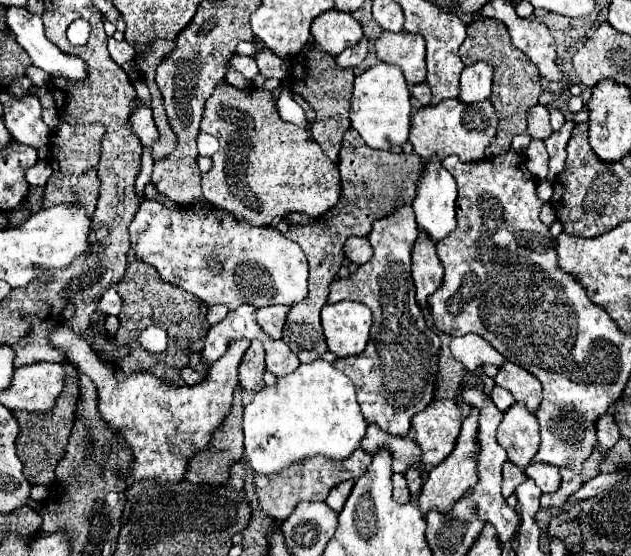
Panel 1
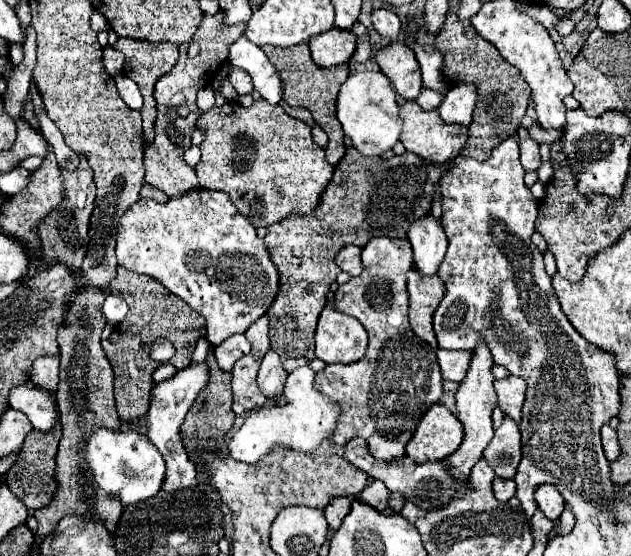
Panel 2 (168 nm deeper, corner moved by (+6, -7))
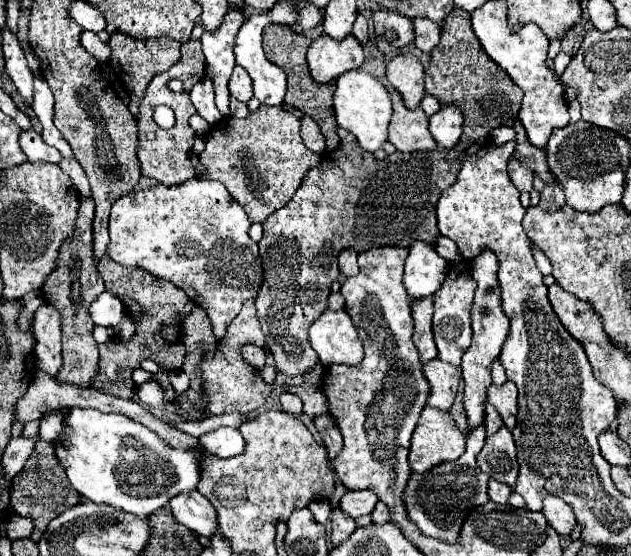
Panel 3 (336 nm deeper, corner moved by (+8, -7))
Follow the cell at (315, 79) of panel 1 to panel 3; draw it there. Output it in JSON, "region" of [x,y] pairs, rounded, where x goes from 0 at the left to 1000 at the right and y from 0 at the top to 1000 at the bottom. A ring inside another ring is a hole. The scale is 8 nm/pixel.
{"region":[[[423,45],[417,56],[417,88],[420,88],[423,106],[429,113],[436,113],[439,121],[445,121],[455,135],[455,167],[452,167],[448,185],[480,200],[483,207],[490,207],[509,228],[509,239],[518,250],[518,264],[528,268],[537,261],[534,221],[531,221],[531,207],[528,207],[528,156],[531,156],[531,149],[506,153],[493,142],[490,124],[487,124],[487,106],[483,106],[490,81],[493,81],[490,67],[458,52],[455,45]]]}

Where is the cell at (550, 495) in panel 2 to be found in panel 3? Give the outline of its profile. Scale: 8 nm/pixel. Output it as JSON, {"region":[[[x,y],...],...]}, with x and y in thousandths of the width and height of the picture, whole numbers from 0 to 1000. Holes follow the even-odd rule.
{"region":[[[867,890],[861,897],[861,926],[870,933],[870,944],[886,959],[886,962],[905,962],[914,933],[905,919],[905,912],[886,897],[886,894],[876,894],[876,890]]]}

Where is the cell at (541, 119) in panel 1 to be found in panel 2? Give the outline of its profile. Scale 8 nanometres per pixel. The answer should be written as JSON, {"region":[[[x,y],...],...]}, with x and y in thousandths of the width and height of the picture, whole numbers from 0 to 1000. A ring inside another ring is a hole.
{"region":[[[823,228],[823,268],[826,268],[826,297],[832,308],[851,308],[857,297],[857,279],[854,279],[854,257],[838,243],[835,228]]]}

